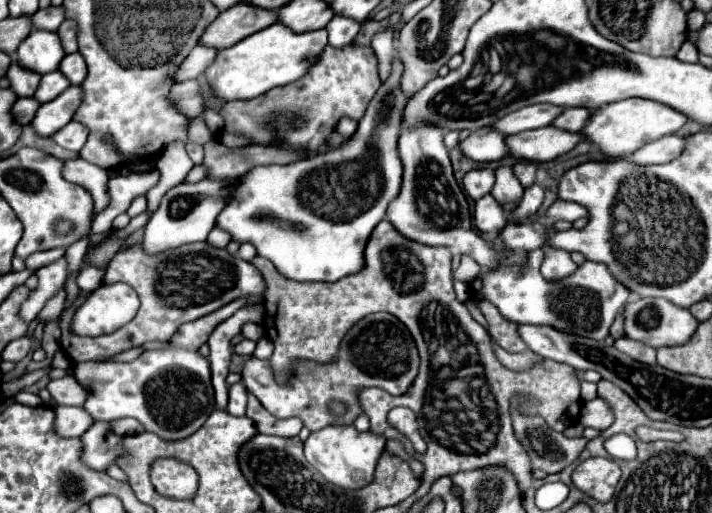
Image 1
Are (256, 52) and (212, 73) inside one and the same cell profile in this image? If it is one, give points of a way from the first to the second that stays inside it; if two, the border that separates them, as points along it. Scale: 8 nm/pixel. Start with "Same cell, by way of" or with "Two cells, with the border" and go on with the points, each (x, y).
Same cell, by way of (240, 62)

